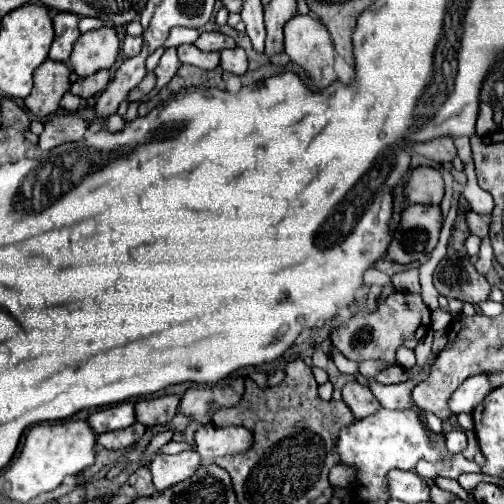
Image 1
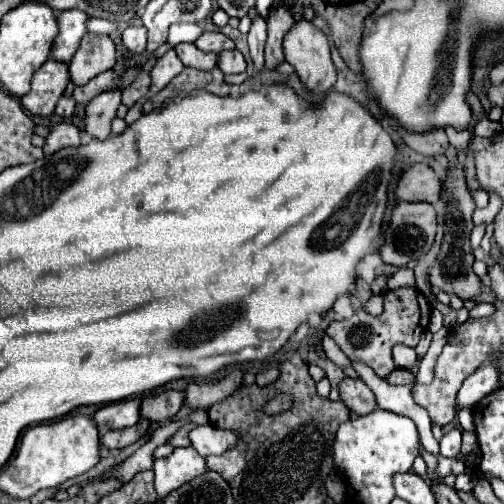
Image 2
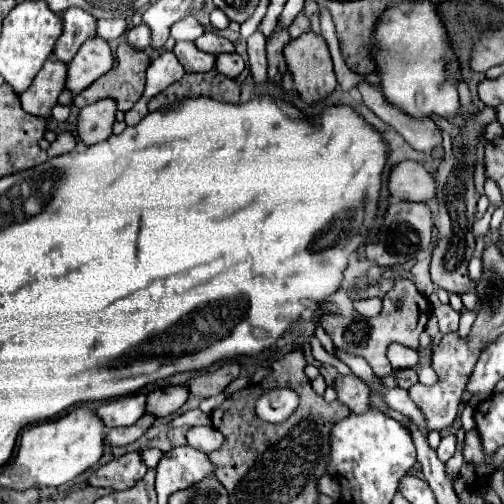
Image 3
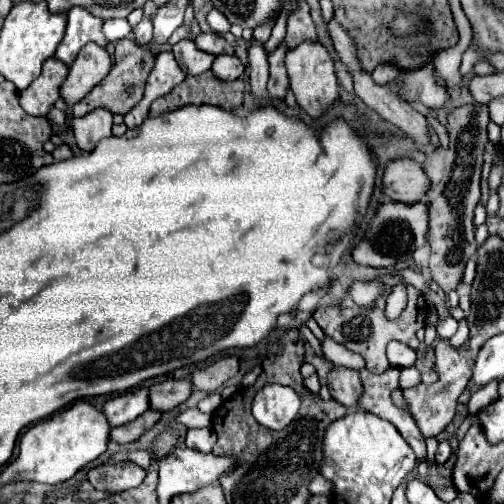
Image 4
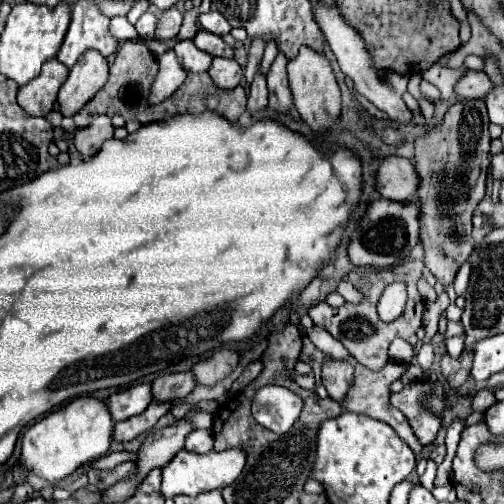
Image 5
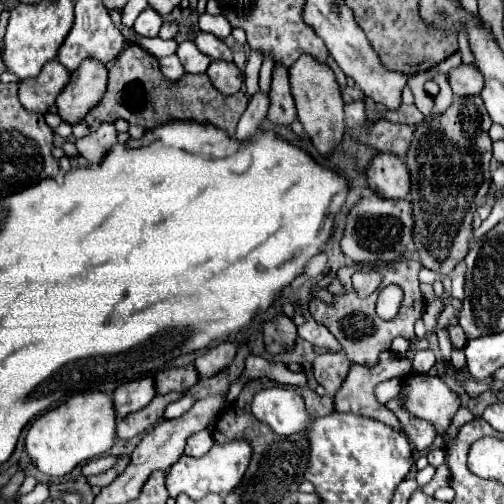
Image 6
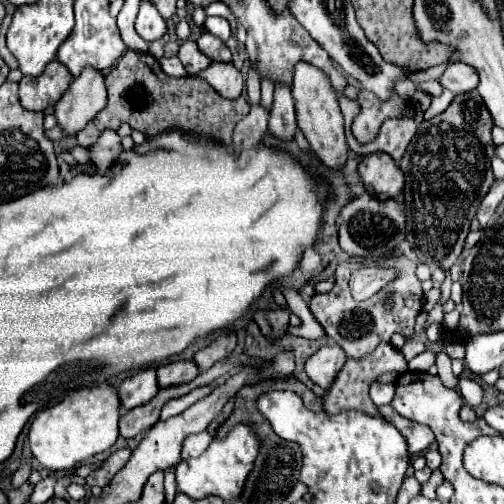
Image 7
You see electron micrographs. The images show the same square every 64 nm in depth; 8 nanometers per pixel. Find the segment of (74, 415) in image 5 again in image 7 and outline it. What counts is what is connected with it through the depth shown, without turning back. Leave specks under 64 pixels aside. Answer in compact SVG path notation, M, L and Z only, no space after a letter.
M102 382L96 386L84 386L70 392L60 404L48 406L38 412L30 426L28 442L34 458L48 470L72 470L86 458L108 450L118 438L120 398L112 384Z

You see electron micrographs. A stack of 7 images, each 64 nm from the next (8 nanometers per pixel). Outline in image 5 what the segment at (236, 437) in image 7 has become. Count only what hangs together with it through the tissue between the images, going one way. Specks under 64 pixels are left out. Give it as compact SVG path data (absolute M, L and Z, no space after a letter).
M228 448L222 452L212 450L208 454L194 454L194 452L182 450L162 470L164 498L174 498L178 494L198 496L198 494L208 492L208 490L224 490L228 484L232 484L242 474L244 464L246 464L246 452L242 448Z

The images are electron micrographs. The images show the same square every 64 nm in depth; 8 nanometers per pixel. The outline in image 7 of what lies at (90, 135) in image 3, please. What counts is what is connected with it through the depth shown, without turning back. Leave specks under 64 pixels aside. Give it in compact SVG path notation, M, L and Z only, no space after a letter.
M108 130L108 132L100 134L100 140L88 152L90 152L90 158L96 166L96 170L104 174L116 164L116 160L120 158L120 152L124 152L124 150L120 144L120 136L116 132Z

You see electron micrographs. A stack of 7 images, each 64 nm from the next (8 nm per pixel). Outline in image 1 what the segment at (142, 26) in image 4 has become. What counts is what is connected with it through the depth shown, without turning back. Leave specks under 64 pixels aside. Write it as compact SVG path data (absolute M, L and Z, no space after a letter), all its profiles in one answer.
M124 36L124 42L122 42L122 50L124 50L124 54L128 56L128 58L132 58L132 56L136 56L140 50L142 50L142 36Z

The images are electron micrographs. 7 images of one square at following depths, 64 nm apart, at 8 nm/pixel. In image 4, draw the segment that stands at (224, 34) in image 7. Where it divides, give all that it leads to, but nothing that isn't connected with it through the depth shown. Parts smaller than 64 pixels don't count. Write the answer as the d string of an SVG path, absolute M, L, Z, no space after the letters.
M212 10L212 12L208 12L208 16L206 16L206 22L208 22L208 26L216 32L216 34L224 34L224 32L228 32L230 30L230 24L228 24L228 20L218 12L218 10Z

